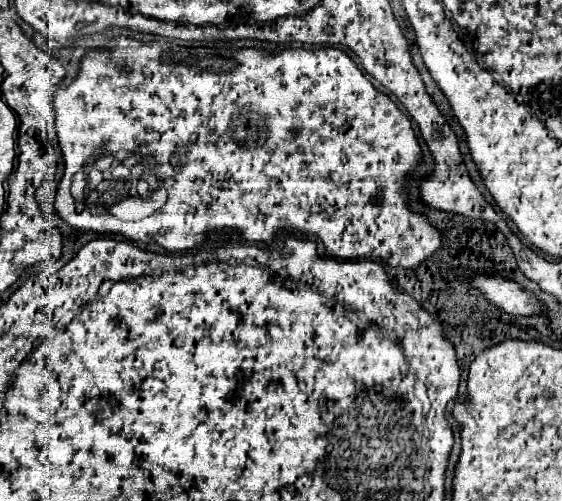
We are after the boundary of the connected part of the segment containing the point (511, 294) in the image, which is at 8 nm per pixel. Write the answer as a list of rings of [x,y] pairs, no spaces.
[[[473,274],[473,282],[475,282],[475,288],[479,288],[493,306],[499,306],[507,314],[531,316],[531,314],[543,312],[543,306],[531,294],[521,290],[515,282],[509,282],[497,276],[487,278],[487,276],[475,276],[475,274]]]

